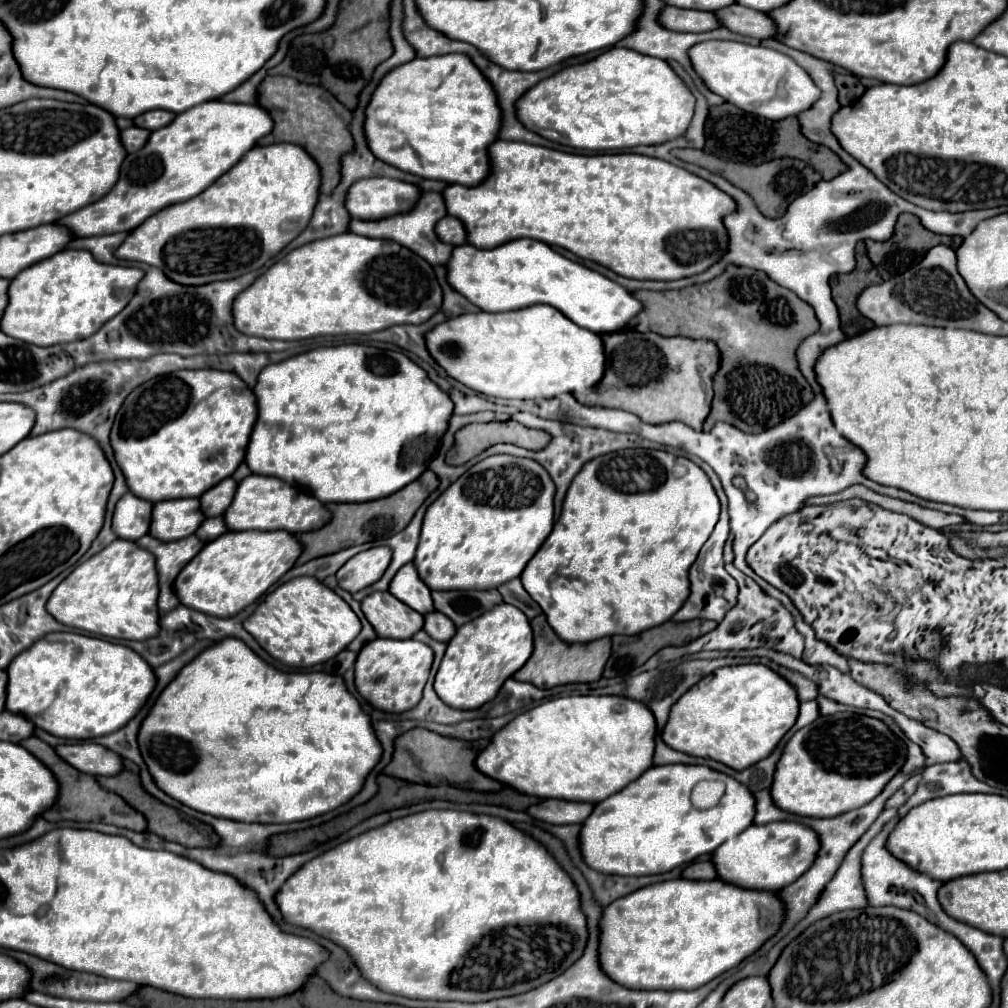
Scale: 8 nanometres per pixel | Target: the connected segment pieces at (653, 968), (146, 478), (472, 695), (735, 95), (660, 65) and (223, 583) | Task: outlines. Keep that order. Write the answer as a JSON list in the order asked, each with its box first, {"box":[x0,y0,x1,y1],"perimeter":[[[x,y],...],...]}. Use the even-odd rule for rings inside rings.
[{"box":[598,879,782,989],"perimeter":[[[676,879],[676,881],[664,881],[664,883],[656,883],[656,885],[648,885],[642,887],[626,897],[620,897],[616,901],[612,901],[610,905],[606,905],[602,909],[602,917],[600,917],[600,945],[598,945],[598,961],[602,963],[602,971],[618,985],[622,987],[630,987],[630,989],[698,989],[704,983],[712,981],[716,975],[736,967],[740,961],[744,961],[748,955],[752,955],[768,937],[772,937],[780,923],[782,923],[782,903],[778,901],[776,893],[770,891],[750,891],[750,889],[740,889],[736,885],[724,883],[720,879],[714,881],[688,881],[688,879]]]},{"box":[110,369,256,503],"perimeter":[[[216,369],[174,371],[146,381],[126,397],[116,415],[110,441],[130,491],[140,499],[156,503],[178,497],[200,497],[206,489],[230,477],[244,461],[256,415],[256,395],[236,373]]]},{"box":[434,603,532,709],"perimeter":[[[500,603],[482,617],[458,627],[436,673],[434,689],[454,709],[478,709],[498,695],[502,683],[530,659],[532,649],[532,629],[526,615],[514,605]]]},{"box":[690,41,820,119],"perimeter":[[[702,41],[690,47],[690,63],[704,85],[742,111],[766,119],[786,119],[808,109],[820,91],[808,73],[788,55],[740,41]]]},{"box":[516,47,694,151],"perimeter":[[[612,47],[598,57],[564,67],[554,77],[542,79],[530,87],[524,97],[516,103],[516,117],[526,125],[526,129],[538,133],[540,137],[568,145],[574,149],[588,151],[608,151],[608,149],[628,149],[636,145],[656,145],[680,137],[694,115],[694,97],[682,79],[670,69],[670,65],[656,57],[644,57],[624,47]]]},{"box":[176,531,302,617],"perimeter":[[[228,531],[204,545],[204,549],[176,577],[176,595],[182,603],[216,617],[232,617],[268,591],[302,553],[302,545],[288,531]]]}]

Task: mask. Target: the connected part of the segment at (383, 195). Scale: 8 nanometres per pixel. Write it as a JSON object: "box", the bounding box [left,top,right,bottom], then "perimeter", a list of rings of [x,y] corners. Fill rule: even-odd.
{"box":[344,177,420,221],"perimeter":[[[366,177],[350,185],[344,205],[352,217],[376,221],[412,209],[418,195],[420,189],[416,185],[390,177]]]}

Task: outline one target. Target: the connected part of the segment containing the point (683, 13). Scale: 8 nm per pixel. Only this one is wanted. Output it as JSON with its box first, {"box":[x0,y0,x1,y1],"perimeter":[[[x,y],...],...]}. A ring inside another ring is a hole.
{"box":[658,7,720,33],"perimeter":[[[662,7],[658,13],[658,23],[670,31],[692,31],[702,33],[720,27],[716,17],[708,11],[694,11],[694,9],[678,9],[678,7]]]}

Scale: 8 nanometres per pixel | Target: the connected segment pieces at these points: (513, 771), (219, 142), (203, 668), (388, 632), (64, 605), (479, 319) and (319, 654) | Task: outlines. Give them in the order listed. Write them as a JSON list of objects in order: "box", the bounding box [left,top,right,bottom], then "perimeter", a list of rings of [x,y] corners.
[{"box":[476,697,654,803],"perimeter":[[[560,697],[520,713],[476,757],[480,773],[542,799],[598,803],[652,767],[654,715],[626,697]]]},{"box":[58,101,270,237],"perimeter":[[[224,101],[196,105],[178,113],[170,125],[152,131],[140,151],[126,155],[120,167],[120,179],[106,197],[98,199],[94,205],[78,209],[78,213],[72,213],[72,217],[64,217],[58,223],[66,225],[74,237],[132,231],[160,209],[202,193],[210,183],[236,165],[260,137],[268,135],[270,129],[270,115],[258,105]]]},{"box":[138,637,382,823],"perimeter":[[[226,637],[226,641],[218,641],[212,647],[204,649],[200,655],[196,655],[188,665],[184,665],[178,675],[170,681],[170,685],[160,693],[156,703],[152,705],[150,713],[140,725],[138,731],[138,749],[142,753],[142,759],[148,765],[148,771],[166,795],[180,801],[182,805],[208,813],[214,817],[224,817],[232,821],[246,821],[246,823],[292,823],[292,821],[304,821],[312,819],[316,815],[328,813],[340,805],[344,805],[348,799],[352,799],[364,785],[366,775],[374,769],[374,765],[380,761],[382,747],[376,741],[370,717],[362,711],[358,701],[348,693],[344,679],[338,675],[328,673],[284,673],[276,667],[262,661],[246,643]]]},{"box":[362,591,424,639],"perimeter":[[[376,591],[362,601],[362,613],[378,637],[410,639],[424,625],[424,617],[388,591]]]},{"box":[46,539,160,641],"perimeter":[[[116,539],[78,565],[50,595],[46,609],[64,625],[114,639],[144,641],[160,631],[158,573],[154,555],[134,541]]]},{"box":[424,303,604,397],"perimeter":[[[542,303],[506,313],[464,313],[430,329],[424,341],[452,379],[490,397],[556,397],[590,389],[604,375],[602,339]]]},{"box":[244,577,360,667],"perimeter":[[[296,577],[280,585],[244,621],[260,647],[290,667],[312,667],[338,655],[360,633],[360,619],[332,589],[314,577]]]}]

